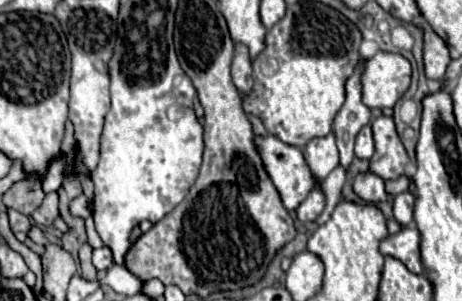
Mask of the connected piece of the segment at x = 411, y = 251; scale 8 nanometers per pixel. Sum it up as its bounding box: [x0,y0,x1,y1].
[380,227,424,273]

